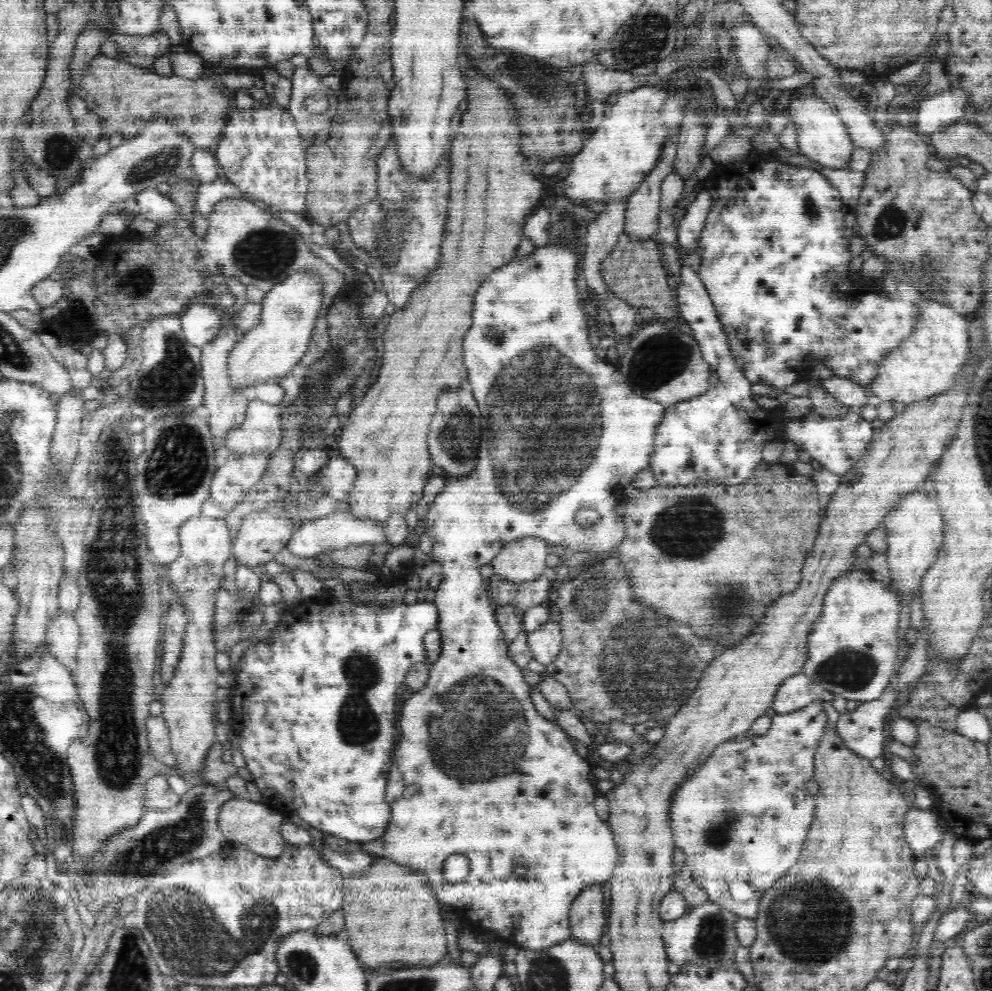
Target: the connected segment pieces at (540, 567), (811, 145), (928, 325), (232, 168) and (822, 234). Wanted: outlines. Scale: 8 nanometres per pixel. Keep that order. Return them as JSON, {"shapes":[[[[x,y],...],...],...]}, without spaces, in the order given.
{"shapes":[[[[524,536],[509,541],[496,554],[491,565],[504,580],[522,585],[544,574],[550,544],[542,537]]],[[[801,95],[792,98],[790,104],[785,107],[787,117],[796,124],[796,137],[798,138],[798,147],[800,154],[806,155],[813,163],[832,168],[846,168],[846,164],[850,162],[852,156],[852,142],[846,126],[842,124],[838,112],[833,106],[827,104],[817,95]]],[[[928,304],[928,312],[924,312],[924,320],[920,320],[920,328],[916,328],[916,336],[900,348],[900,352],[892,352],[888,356],[888,364],[884,364],[884,376],[872,384],[872,392],[880,404],[888,402],[904,402],[906,404],[922,402],[946,394],[955,387],[958,372],[964,368],[968,353],[968,319],[945,304]]],[[[260,108],[260,110],[248,110],[248,112],[230,112],[221,139],[215,145],[214,154],[219,167],[220,175],[226,178],[231,184],[234,184],[240,189],[250,201],[260,203],[271,211],[283,210],[284,212],[300,212],[304,211],[306,207],[306,197],[308,192],[308,166],[307,166],[307,146],[302,137],[300,137],[300,130],[297,128],[296,120],[292,114],[284,112],[284,109],[277,108]]],[[[748,156],[736,164],[716,163],[714,170],[697,188],[712,193],[712,197],[714,197],[710,214],[706,218],[706,224],[704,224],[704,230],[699,239],[697,253],[702,257],[702,266],[697,274],[700,275],[700,280],[704,283],[706,290],[710,292],[711,301],[714,302],[713,306],[718,312],[717,318],[720,321],[721,330],[724,330],[724,334],[728,337],[729,354],[732,355],[737,367],[741,369],[748,381],[753,384],[765,384],[784,392],[790,386],[808,377],[812,366],[822,363],[832,370],[832,374],[842,379],[850,378],[861,386],[870,384],[878,374],[879,360],[889,350],[898,348],[899,342],[902,342],[902,339],[912,332],[919,304],[922,301],[930,300],[928,292],[922,294],[918,290],[918,286],[916,286],[918,280],[900,274],[900,270],[894,270],[894,276],[884,276],[880,280],[856,278],[856,280],[848,282],[850,280],[848,262],[852,260],[852,254],[848,250],[848,240],[844,238],[844,216],[848,209],[842,203],[840,192],[836,190],[836,187],[832,186],[825,176],[818,174],[818,171],[810,170],[806,166],[788,166],[780,160],[770,160],[770,158],[760,158],[760,156],[756,156],[756,160],[754,158],[750,160],[750,156]]]]}

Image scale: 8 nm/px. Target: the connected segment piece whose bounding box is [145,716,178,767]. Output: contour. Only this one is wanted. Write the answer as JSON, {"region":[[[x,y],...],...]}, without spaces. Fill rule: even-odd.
{"region":[[[150,716],[145,726],[148,730],[148,742],[152,756],[169,767],[176,766],[178,759],[171,747],[169,729],[162,716]]]}

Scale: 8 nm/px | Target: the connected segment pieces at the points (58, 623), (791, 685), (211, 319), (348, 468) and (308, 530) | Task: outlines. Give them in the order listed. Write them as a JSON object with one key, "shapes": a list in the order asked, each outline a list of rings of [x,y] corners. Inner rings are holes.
{"shapes":[[[[60,613],[49,625],[46,642],[51,644],[53,654],[67,666],[70,673],[76,668],[76,650],[78,648],[79,627],[75,615]]],[[[800,672],[788,677],[776,692],[773,700],[775,714],[796,712],[820,700],[822,688]]],[[[192,304],[182,310],[183,335],[198,348],[210,343],[222,332],[220,314],[206,304]]],[[[342,456],[329,458],[327,465],[324,466],[324,475],[330,483],[330,495],[328,498],[342,501],[356,480],[356,468],[348,464],[349,460],[344,460]]],[[[349,512],[330,513],[321,519],[302,522],[293,532],[291,539],[285,546],[286,550],[298,558],[310,558],[323,551],[345,549],[350,545],[380,545],[386,540],[385,525],[370,520],[369,518],[357,518]]]]}

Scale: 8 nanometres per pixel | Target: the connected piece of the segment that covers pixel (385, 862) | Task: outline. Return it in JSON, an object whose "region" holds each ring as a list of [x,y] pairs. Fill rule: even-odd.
{"region":[[[376,857],[362,874],[350,874],[344,877],[344,896],[341,910],[348,932],[348,944],[366,970],[382,968],[392,962],[415,964],[434,964],[447,954],[445,925],[440,911],[443,905],[435,897],[427,874],[410,872],[400,864],[385,857]]]}

